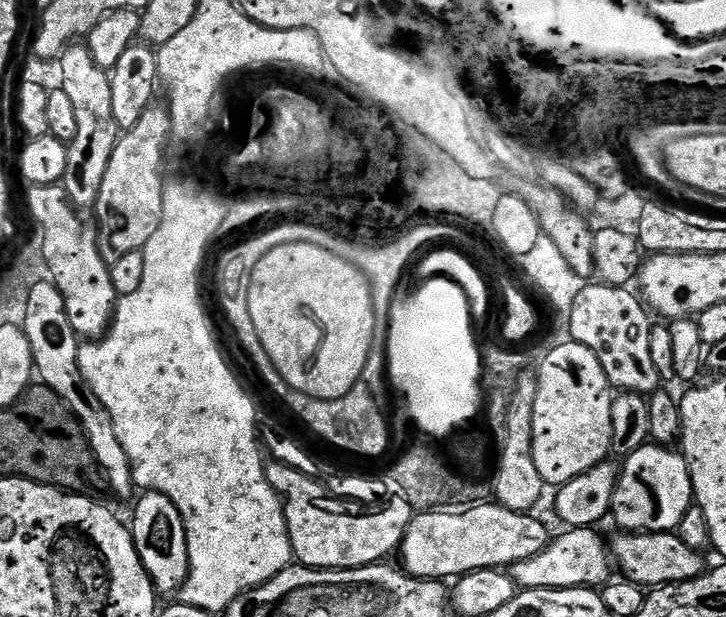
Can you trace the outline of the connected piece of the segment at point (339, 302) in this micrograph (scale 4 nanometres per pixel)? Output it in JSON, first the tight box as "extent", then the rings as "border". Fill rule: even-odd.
{"extent":[246,244,375,400],"border":[[[287,244],[278,246],[278,250],[270,250],[270,254],[266,254],[266,258],[262,258],[262,262],[256,264],[256,269],[253,270],[247,285],[246,314],[254,322],[254,330],[258,330],[258,338],[262,342],[262,346],[266,346],[266,354],[270,358],[270,362],[274,362],[278,374],[282,374],[282,378],[289,383],[290,387],[301,391],[302,394],[313,396],[315,399],[332,400],[342,398],[355,384],[361,383],[363,368],[366,366],[367,358],[370,357],[371,342],[374,337],[375,302],[372,300],[372,285],[356,265],[351,264],[344,257],[330,254],[330,250],[322,250],[318,246]]]}

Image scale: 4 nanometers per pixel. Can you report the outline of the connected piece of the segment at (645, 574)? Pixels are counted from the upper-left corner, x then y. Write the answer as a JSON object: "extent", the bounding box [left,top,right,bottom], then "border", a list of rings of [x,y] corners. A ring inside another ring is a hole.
{"extent":[610,532,705,590],"border":[[[633,532],[631,534],[620,534],[616,541],[611,541],[610,552],[614,557],[625,577],[633,584],[639,584],[645,589],[651,590],[661,588],[664,584],[681,584],[687,580],[695,580],[697,576],[705,571],[704,560],[684,540],[679,540],[679,535],[671,532]]]}

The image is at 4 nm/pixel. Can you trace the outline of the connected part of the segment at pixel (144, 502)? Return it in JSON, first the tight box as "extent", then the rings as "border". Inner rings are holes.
{"extent":[130,492,188,597],"border":[[[144,492],[141,497],[130,519],[130,531],[138,550],[138,558],[161,597],[171,592],[172,595],[179,593],[188,577],[188,547],[182,514],[178,514],[178,506],[174,506],[174,502],[162,494]]]}

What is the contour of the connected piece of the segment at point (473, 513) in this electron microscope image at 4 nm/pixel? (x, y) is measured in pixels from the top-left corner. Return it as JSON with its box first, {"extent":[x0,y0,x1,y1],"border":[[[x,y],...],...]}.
{"extent":[398,502,550,582],"border":[[[495,502],[475,504],[463,510],[424,510],[413,515],[398,549],[398,556],[404,559],[403,571],[420,580],[448,582],[451,576],[459,578],[487,568],[511,569],[513,564],[534,558],[550,543],[548,528],[536,514],[515,512]]]}

